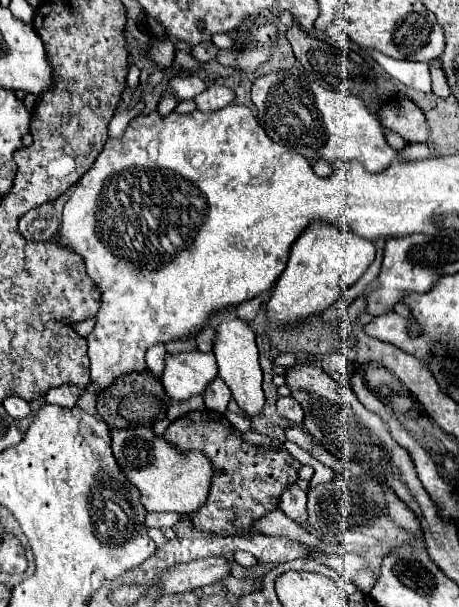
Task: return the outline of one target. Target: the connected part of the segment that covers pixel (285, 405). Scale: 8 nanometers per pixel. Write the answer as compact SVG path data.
M280 397L278 399L278 413L286 419L290 419L294 425L300 425L302 419L304 419L304 413L302 413L302 407L300 403L294 399L294 397Z

